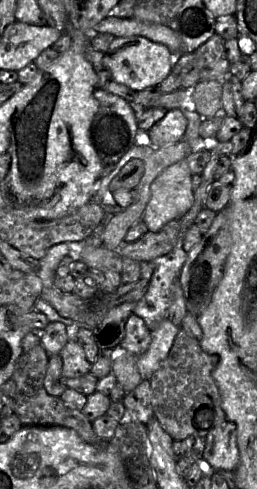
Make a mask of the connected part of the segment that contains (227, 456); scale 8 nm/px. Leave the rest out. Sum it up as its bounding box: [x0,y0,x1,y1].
[203,420,240,471]

